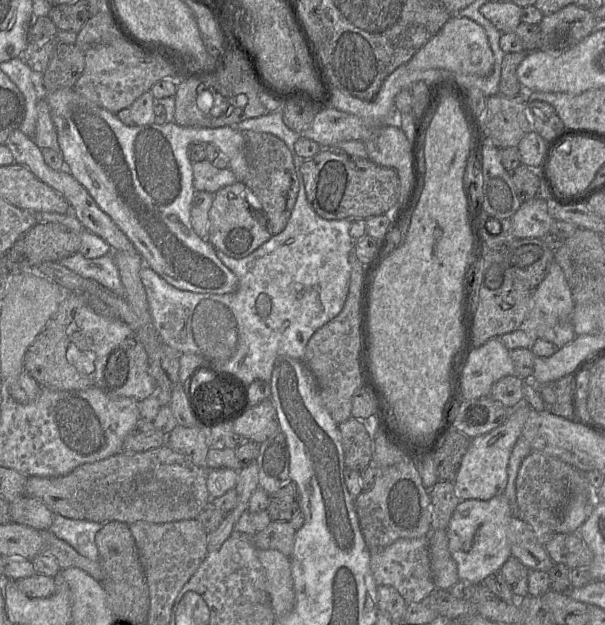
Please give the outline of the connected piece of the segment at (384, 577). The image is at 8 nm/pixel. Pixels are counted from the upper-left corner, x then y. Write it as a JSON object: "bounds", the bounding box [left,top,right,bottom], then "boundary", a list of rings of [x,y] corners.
{"bounds":[370,538,435,604],"boundary":[[[403,538],[370,555],[370,569],[377,586],[395,588],[407,604],[418,603],[435,590],[430,567],[428,538]]]}

